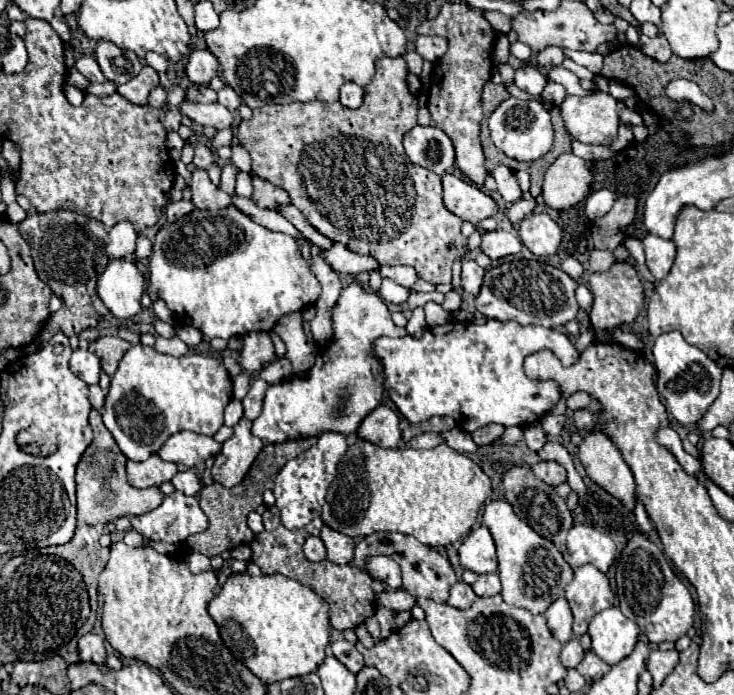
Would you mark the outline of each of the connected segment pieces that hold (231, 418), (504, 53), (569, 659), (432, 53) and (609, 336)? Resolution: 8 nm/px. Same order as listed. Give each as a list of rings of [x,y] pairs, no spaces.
[[[232,398],[230,400],[230,404],[226,406],[226,410],[224,410],[224,424],[226,426],[234,426],[240,418],[244,416],[244,410],[242,410],[242,402],[240,400],[236,400],[236,398]]]
[[[496,32],[496,44],[494,44],[494,56],[496,56],[496,62],[506,62],[508,60],[508,54],[510,54],[510,42],[506,38],[506,34],[502,32]]]
[[[572,638],[570,642],[564,644],[564,650],[562,650],[562,654],[560,654],[560,660],[562,660],[562,664],[564,664],[566,668],[576,668],[576,666],[582,662],[584,654],[586,654],[586,650],[580,646],[578,638]]]
[[[418,36],[416,52],[430,62],[436,62],[448,50],[448,40],[442,36]]]
[[[630,262],[612,264],[608,272],[590,274],[590,290],[594,294],[594,306],[590,312],[590,322],[596,330],[598,342],[616,342],[614,330],[622,324],[632,324],[644,306],[644,288],[638,278],[636,268]]]

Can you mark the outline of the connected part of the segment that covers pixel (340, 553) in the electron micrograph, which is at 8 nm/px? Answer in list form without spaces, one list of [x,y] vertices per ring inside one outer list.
[[[328,526],[322,528],[320,532],[322,542],[326,544],[328,550],[328,560],[334,564],[350,564],[352,556],[354,556],[354,540],[346,534],[340,534]]]

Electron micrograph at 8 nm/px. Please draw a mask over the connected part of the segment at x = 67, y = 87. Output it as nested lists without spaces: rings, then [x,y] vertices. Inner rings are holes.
[[[68,83],[64,85],[64,94],[67,100],[70,102],[70,104],[74,106],[79,106],[83,102],[85,96],[82,90]]]

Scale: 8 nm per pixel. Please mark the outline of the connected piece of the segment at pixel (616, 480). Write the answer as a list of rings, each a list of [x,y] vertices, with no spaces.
[[[602,428],[586,432],[582,444],[578,446],[578,458],[584,464],[588,476],[604,488],[608,494],[618,498],[626,508],[634,508],[634,476],[628,464],[624,462],[616,444],[608,438]]]

